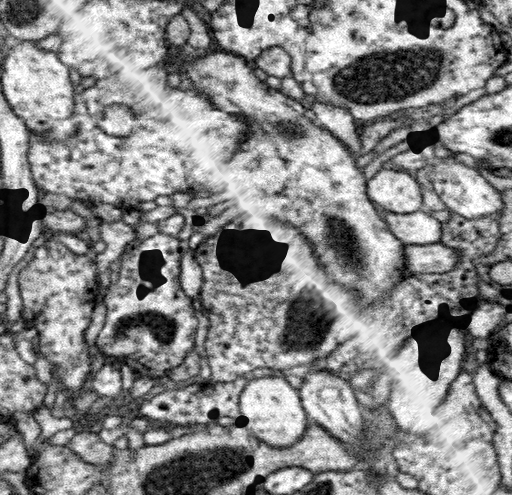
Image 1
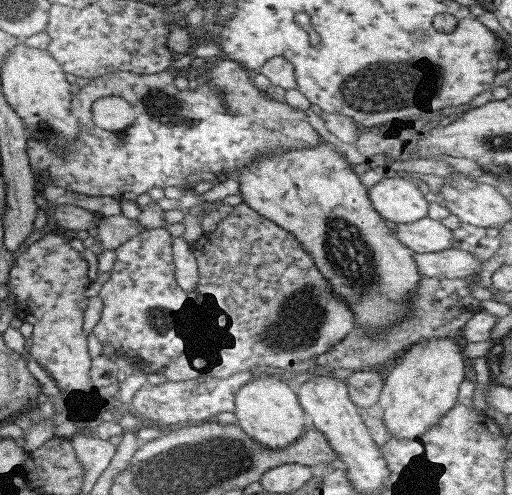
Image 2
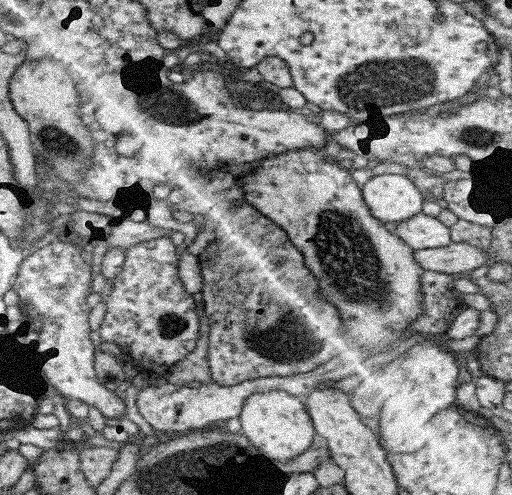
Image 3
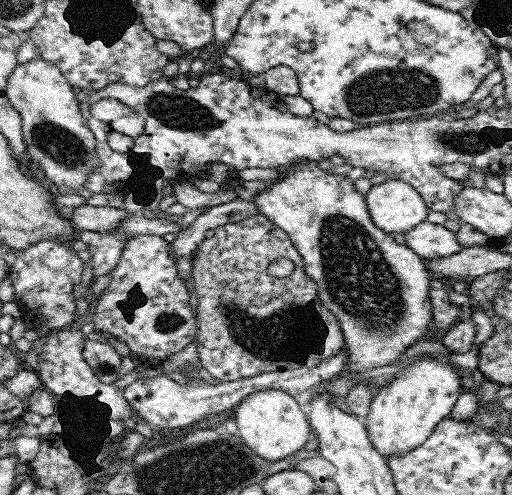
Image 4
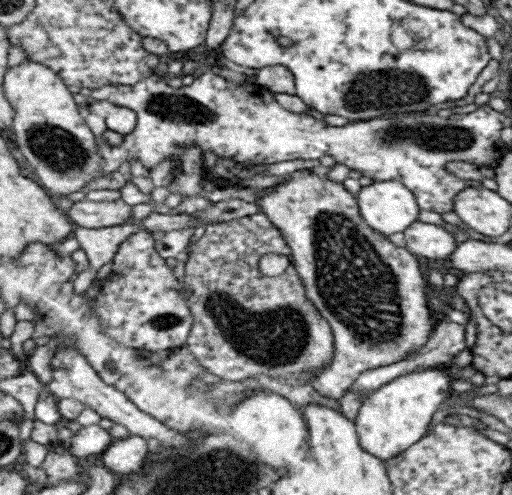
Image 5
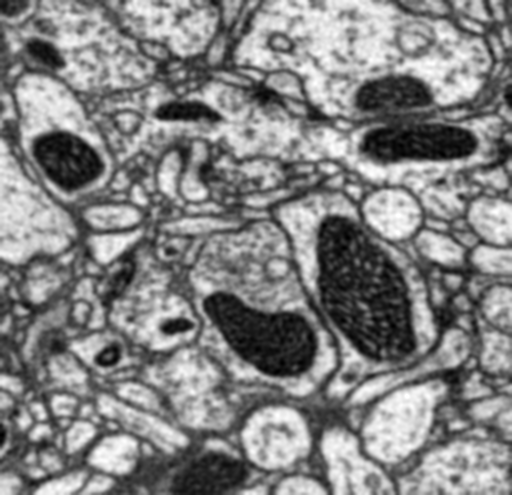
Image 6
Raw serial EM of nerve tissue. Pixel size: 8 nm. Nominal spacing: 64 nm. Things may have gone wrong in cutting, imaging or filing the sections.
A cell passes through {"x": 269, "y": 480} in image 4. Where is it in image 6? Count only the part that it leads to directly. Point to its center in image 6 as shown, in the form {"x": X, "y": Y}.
{"x": 295, "y": 494}

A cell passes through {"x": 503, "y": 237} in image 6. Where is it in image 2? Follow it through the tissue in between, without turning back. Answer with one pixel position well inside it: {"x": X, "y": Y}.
{"x": 479, "y": 205}

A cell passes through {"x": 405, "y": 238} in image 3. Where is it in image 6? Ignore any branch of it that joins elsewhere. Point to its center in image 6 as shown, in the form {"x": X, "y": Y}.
{"x": 441, "y": 249}

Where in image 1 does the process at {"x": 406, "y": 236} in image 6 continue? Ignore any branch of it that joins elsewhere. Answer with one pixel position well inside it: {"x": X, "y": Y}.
{"x": 394, "y": 192}

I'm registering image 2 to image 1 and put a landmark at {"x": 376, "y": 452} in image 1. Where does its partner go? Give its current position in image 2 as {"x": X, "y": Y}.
{"x": 371, "y": 447}

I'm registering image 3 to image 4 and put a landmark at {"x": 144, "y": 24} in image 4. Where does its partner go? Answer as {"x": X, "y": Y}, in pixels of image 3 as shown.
{"x": 139, "y": 19}

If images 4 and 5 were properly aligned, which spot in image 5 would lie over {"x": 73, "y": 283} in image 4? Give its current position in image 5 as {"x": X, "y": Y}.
{"x": 66, "y": 280}

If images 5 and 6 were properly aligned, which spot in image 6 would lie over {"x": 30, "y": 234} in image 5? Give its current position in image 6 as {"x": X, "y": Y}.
{"x": 36, "y": 237}

